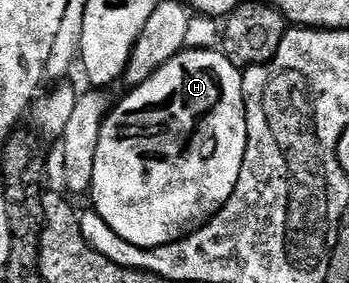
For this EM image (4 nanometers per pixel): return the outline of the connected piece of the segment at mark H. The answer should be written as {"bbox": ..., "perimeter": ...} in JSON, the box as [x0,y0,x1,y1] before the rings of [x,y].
{"bbox":[90,49,248,247],"perimeter":[[[185,49],[175,55],[162,69],[155,71],[145,83],[137,83],[131,88],[132,92],[109,110],[104,119],[102,133],[98,137],[98,153],[94,161],[94,177],[90,188],[92,195],[91,206],[100,214],[102,221],[110,225],[110,229],[119,239],[124,239],[135,247],[164,247],[167,243],[174,243],[204,226],[213,215],[220,212],[221,207],[238,185],[238,177],[242,173],[242,161],[246,157],[248,144],[248,126],[246,125],[246,105],[244,104],[244,77],[241,68],[234,66],[224,56],[223,50],[189,50]]]}

